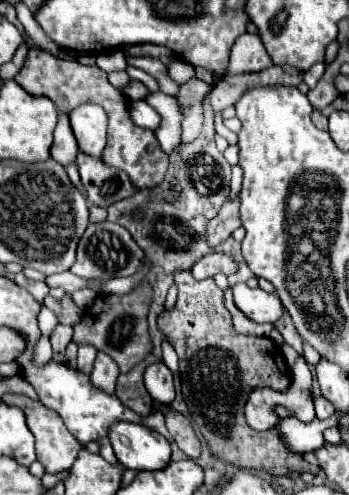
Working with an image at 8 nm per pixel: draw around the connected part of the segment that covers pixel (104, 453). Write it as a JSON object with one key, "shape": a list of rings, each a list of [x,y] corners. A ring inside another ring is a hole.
{"shape":[[[107,437],[98,439],[98,444],[100,445],[100,455],[108,461],[110,464],[117,463],[117,458],[113,452],[112,446]]]}

